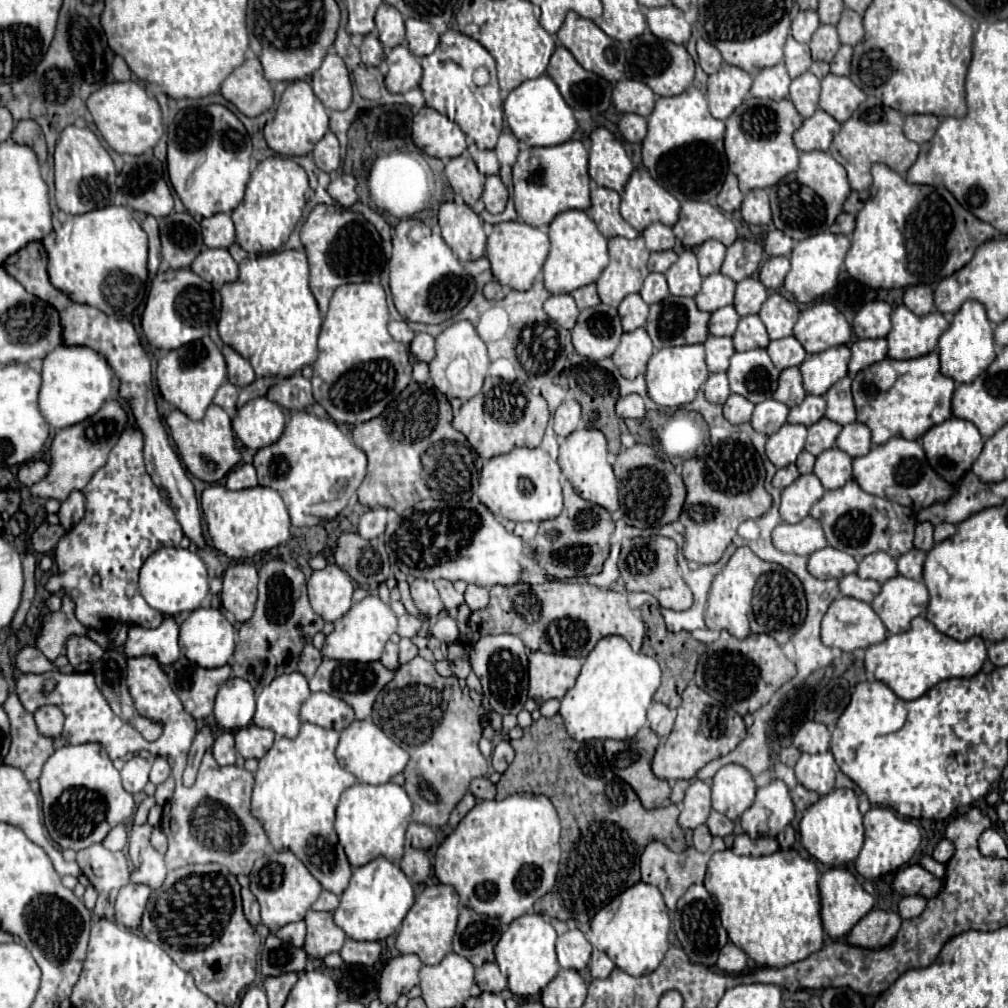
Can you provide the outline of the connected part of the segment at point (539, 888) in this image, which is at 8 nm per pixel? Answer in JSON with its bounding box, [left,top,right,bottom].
[434,794,560,926]

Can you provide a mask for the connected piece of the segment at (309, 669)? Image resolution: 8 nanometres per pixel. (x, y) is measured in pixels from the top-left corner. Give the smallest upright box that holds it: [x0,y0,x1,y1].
[298,644,322,678]

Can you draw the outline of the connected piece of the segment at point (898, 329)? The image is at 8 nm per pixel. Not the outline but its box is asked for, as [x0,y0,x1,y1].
[888,306,948,360]

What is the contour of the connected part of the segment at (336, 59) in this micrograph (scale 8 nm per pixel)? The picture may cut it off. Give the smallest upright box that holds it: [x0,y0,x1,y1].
[312,54,352,110]

